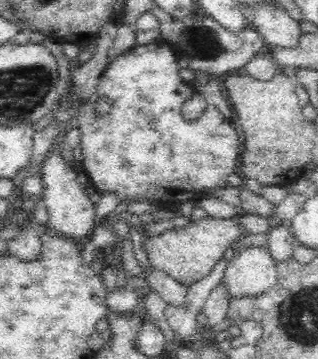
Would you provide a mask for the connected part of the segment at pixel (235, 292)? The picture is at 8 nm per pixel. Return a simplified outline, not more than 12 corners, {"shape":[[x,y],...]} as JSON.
{"shape":[[243,248],[221,282],[229,303],[261,295],[278,280],[267,248]]}

